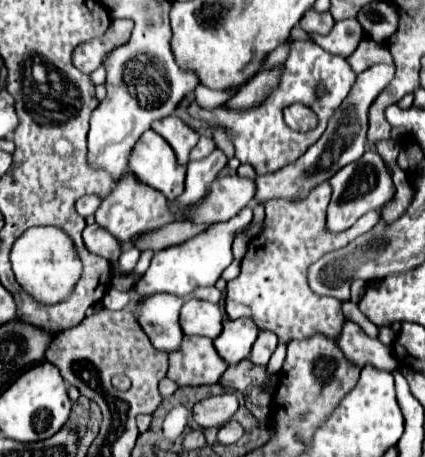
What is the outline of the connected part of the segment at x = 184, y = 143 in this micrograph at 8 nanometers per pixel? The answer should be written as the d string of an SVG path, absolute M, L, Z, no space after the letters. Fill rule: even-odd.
M172 114L162 120L156 120L152 124L152 130L158 132L174 148L174 152L182 164L188 162L188 154L194 148L194 144L198 142L198 134L186 122L182 122L178 116Z

